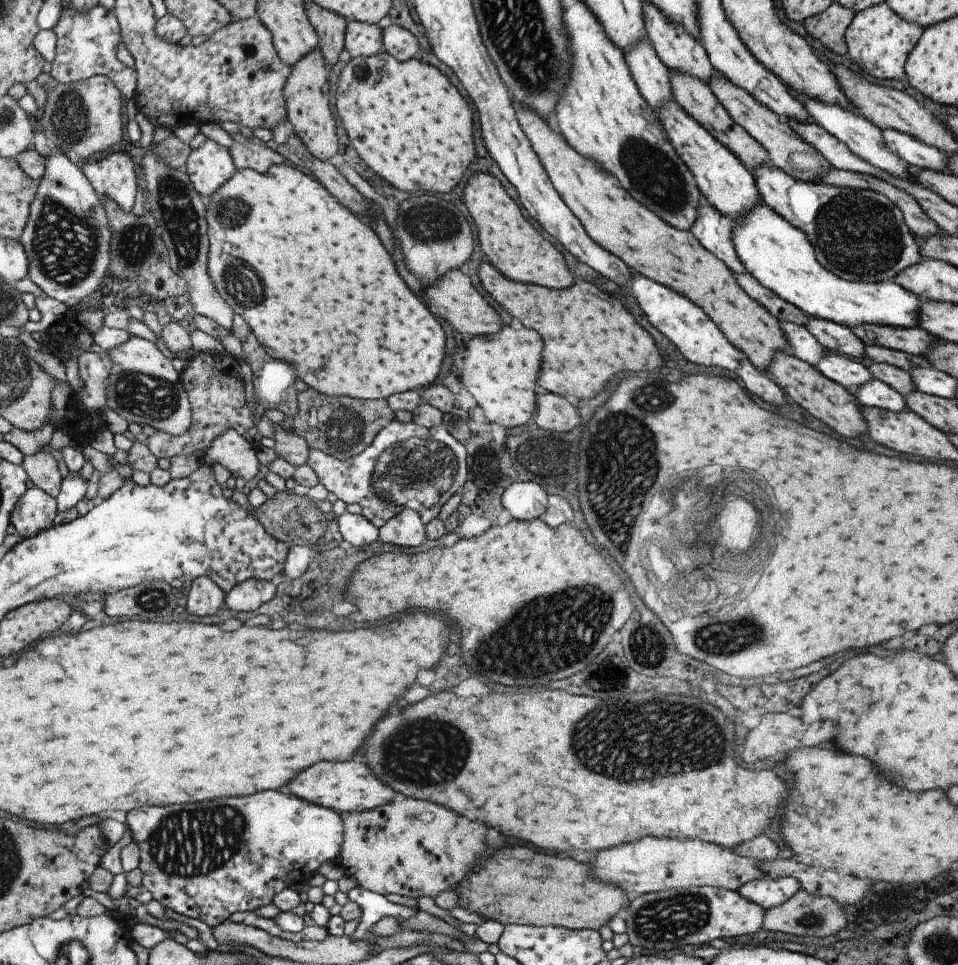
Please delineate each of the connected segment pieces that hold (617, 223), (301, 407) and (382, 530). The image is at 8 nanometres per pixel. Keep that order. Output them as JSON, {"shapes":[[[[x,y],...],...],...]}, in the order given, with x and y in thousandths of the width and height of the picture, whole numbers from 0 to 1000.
{"shapes":[[[[538,107],[537,115],[577,195],[621,253],[648,267],[654,278],[703,299],[727,315],[789,382],[799,384],[810,365],[825,366],[813,333],[802,325],[797,317],[785,311],[768,293],[757,273],[736,259],[721,239],[698,236],[682,220],[657,205],[641,182],[636,182],[620,166],[602,160],[585,139],[573,135],[571,127],[555,114],[552,116]]],[[[323,402],[323,404],[311,407],[309,418],[311,424],[310,429],[303,434],[304,446],[319,456],[323,465],[334,466],[353,476],[363,476],[365,473],[379,468],[387,460],[394,448],[411,434],[411,427],[406,423],[403,413],[368,415],[362,410],[337,410]]],[[[421,527],[395,547],[395,560],[421,568],[433,568],[444,558],[443,543],[429,527]]]]}

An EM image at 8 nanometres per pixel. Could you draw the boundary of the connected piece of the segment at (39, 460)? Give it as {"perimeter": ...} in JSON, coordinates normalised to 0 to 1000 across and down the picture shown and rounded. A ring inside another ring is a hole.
{"perimeter":[[[41,466],[33,472],[26,472],[21,482],[37,505],[55,516],[59,514],[65,495],[56,474]]]}

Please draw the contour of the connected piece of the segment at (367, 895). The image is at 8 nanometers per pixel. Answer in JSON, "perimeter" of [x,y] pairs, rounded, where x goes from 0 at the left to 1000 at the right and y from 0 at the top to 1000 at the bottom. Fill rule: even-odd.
{"perimeter":[[[377,918],[367,920],[361,927],[363,933],[372,936],[379,945],[368,968],[363,970],[367,975],[379,973],[389,958],[400,949],[411,950],[416,954],[427,951],[435,944],[433,941],[406,935],[401,927],[381,922]]]}

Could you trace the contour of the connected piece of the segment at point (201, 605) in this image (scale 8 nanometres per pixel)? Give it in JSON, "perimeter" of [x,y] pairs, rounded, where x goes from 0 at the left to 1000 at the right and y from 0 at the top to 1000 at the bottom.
{"perimeter":[[[216,598],[199,601],[193,632],[204,638],[220,638],[234,624],[234,613]]]}

